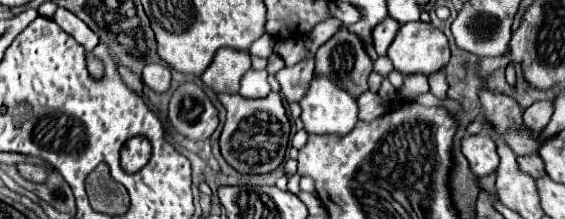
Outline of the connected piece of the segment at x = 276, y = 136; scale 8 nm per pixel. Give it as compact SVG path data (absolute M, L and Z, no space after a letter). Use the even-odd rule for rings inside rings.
M269 92L269 96L257 100L243 98L239 94L217 94L217 98L227 110L223 132L219 136L221 154L227 164L243 174L265 174L275 170L285 158L287 138L291 130L281 96Z

